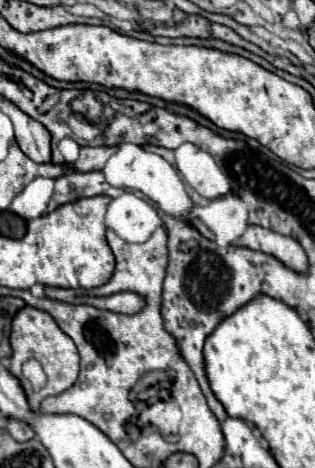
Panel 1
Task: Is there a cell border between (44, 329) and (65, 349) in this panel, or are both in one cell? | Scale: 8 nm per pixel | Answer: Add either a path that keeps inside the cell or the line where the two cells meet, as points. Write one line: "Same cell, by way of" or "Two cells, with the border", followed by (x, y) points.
Same cell, by way of (57, 336)

